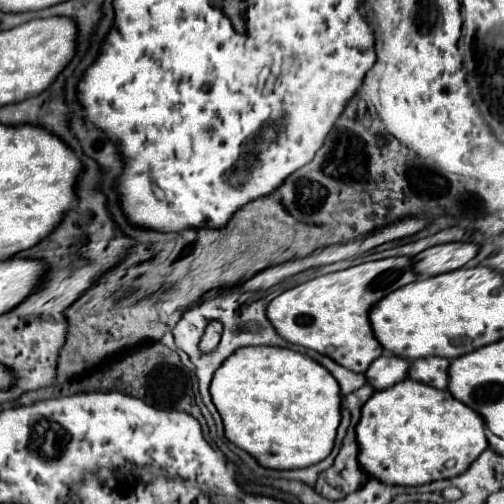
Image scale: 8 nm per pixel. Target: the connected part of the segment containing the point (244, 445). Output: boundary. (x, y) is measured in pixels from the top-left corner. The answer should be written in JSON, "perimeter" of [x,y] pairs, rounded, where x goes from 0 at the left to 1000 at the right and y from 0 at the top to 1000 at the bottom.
{"perimeter":[[[482,688],[431,732],[419,760],[419,788],[442,831],[446,867],[474,891],[490,895],[518,927],[554,935],[605,931],[641,915],[661,891],[677,831],[673,760],[645,728],[609,704],[558,688]]]}

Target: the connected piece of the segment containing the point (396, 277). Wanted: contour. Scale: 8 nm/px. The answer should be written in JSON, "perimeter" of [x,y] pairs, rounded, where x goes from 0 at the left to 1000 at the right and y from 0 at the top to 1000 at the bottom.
{"perimeter":[[[812,510],[732,518],[669,542],[633,546],[562,577],[534,601],[530,625],[550,665],[558,665],[565,677],[649,704],[700,740],[724,740],[760,700],[760,688],[740,669],[732,649],[732,613],[776,577],[823,554],[827,546]]]}

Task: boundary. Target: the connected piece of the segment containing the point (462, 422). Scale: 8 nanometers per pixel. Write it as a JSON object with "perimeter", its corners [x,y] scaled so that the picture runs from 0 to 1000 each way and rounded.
{"perimeter":[[[804,752],[760,776],[744,776],[716,812],[704,863],[708,879],[716,879],[716,927],[732,935],[732,950],[756,950],[756,958],[780,958],[796,966],[827,966],[907,946],[966,891],[962,839],[954,823],[899,792],[887,776],[867,776],[819,752]]]}

